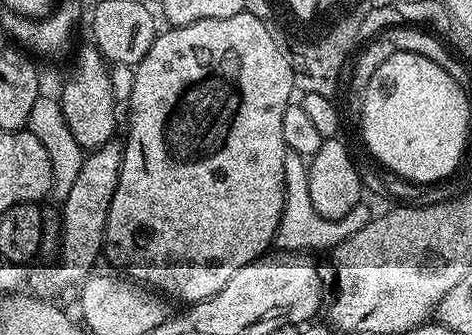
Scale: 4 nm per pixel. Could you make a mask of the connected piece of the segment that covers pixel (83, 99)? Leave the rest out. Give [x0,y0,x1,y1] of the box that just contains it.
[57,43,117,150]

